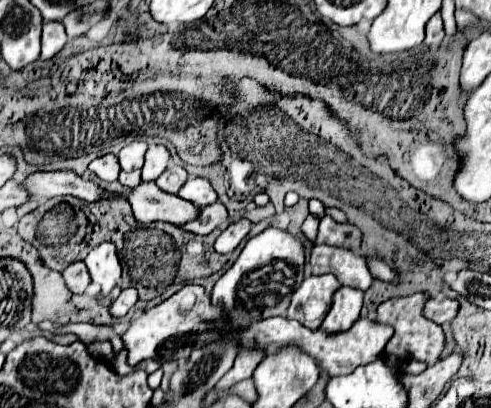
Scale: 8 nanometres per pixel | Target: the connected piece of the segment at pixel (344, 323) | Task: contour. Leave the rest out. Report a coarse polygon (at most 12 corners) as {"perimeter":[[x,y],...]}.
{"perimeter":[[343,286],[335,292],[321,328],[349,330],[359,318],[363,292]]}

